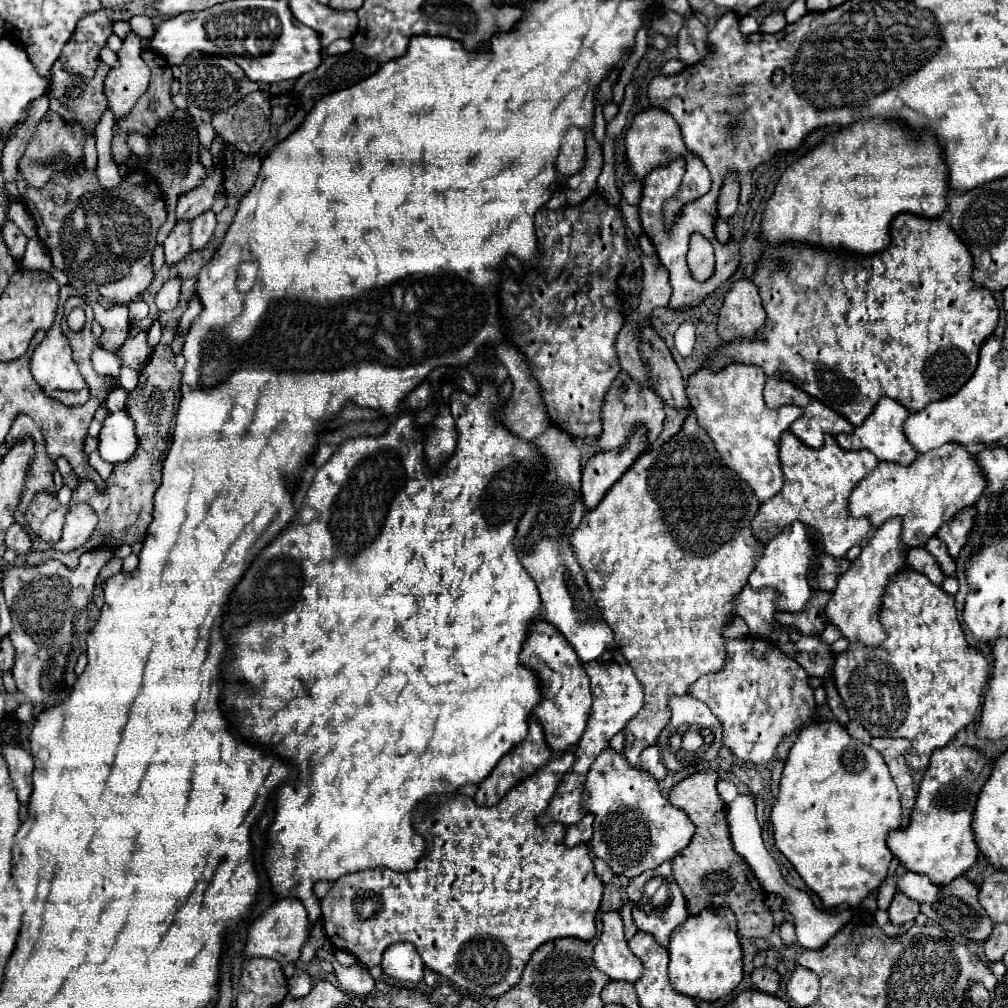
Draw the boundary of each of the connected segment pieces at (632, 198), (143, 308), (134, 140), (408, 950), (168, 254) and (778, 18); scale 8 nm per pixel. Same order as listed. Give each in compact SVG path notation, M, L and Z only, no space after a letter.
M633 180L633 182L627 182L625 186L623 186L623 190L621 190L621 194L623 194L623 198L629 202L629 204L639 204L639 200L641 200L641 182L637 182L637 180Z
M134 301L128 308L130 308L129 320L132 325L147 317L149 313L149 306L143 301Z
M131 134L131 136L129 136L129 146L131 146L131 150L133 150L135 156L147 158L147 154L149 154L149 142L147 142L145 136L141 136L141 134Z
M397 942L395 946L389 946L383 952L381 968L389 978L411 982L423 980L423 960L419 958L415 946L411 946L409 942Z
M177 222L175 228L169 232L169 236L163 242L165 248L165 262L169 266L177 264L191 252L191 222Z
M773 10L771 14L767 14L759 26L761 32L767 32L767 34L775 34L779 30L783 30L787 26L787 18L785 18L785 12L783 10Z

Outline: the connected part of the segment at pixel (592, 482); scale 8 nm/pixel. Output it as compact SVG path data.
M643 430L635 432L635 436L621 450L599 452L589 458L581 474L581 494L587 510L595 508L607 490L627 472L627 468L639 458L643 444Z

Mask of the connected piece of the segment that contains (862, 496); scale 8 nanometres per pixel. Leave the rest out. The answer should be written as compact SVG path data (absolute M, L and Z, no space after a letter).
M947 442L947 446L939 446L939 450L929 450L927 454L921 454L915 462L911 462L911 466L899 466L899 462L879 462L877 468L871 474L867 474L867 478L863 478L863 482L859 482L853 490L853 494L849 496L849 512L855 516L867 514L873 526L879 526L881 522L885 522L893 516L899 516L903 520L905 546L907 548L925 546L927 538L937 534L937 530L945 522L945 512L947 512L947 518L951 514L955 516L965 506L973 506L985 492L985 478L979 470L979 462L975 462L975 458L977 456L967 454L967 450L963 450L963 446L951 446L951 442Z

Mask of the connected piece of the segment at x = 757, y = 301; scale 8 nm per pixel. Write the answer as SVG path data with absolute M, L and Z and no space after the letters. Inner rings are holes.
M737 280L725 294L723 308L719 310L719 336L727 342L735 338L751 340L763 324L765 310L759 288L751 280Z

